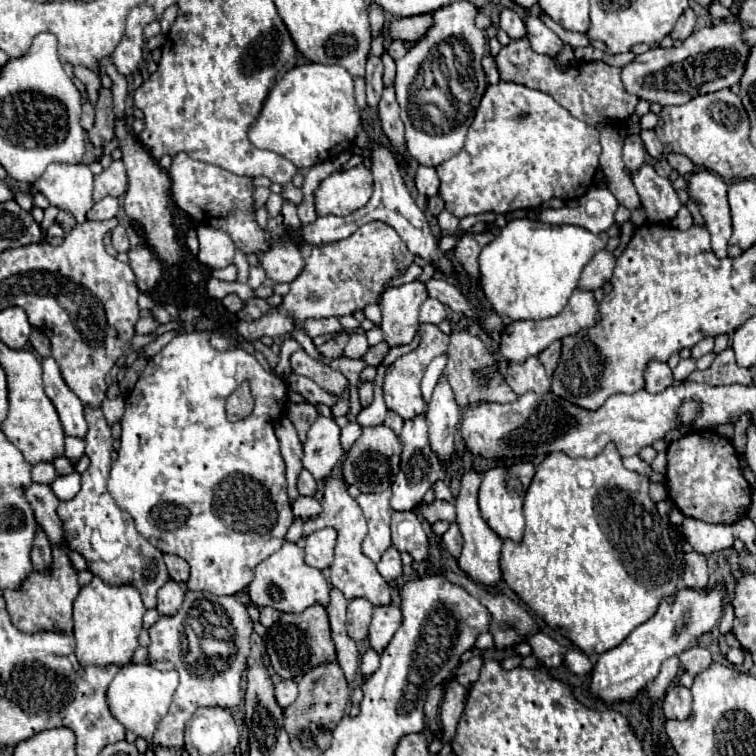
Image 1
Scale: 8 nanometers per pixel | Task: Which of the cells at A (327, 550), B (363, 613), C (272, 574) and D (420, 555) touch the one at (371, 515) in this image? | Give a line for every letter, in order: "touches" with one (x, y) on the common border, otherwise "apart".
A: apart
B: apart
C: apart
D: touches (390, 528)

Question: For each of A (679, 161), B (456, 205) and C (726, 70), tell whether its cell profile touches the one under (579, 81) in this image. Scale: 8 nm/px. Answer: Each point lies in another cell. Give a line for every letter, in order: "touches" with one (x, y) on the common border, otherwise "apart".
A: apart
B: touches (553, 99)
C: touches (625, 88)

